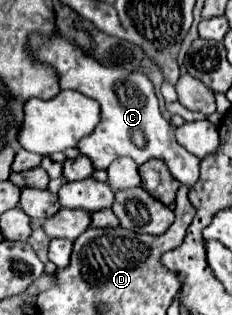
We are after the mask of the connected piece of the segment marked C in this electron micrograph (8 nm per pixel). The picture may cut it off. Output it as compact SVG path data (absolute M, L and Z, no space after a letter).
M53 34L49 40L45 36L31 36L29 48L31 48L31 52L35 52L39 56L41 62L47 62L57 70L59 84L61 84L63 90L67 90L67 88L77 90L77 92L81 92L81 94L85 94L85 96L89 96L89 98L93 98L93 100L97 100L101 104L101 122L99 122L99 126L93 130L91 136L87 136L87 138L83 138L79 142L81 154L89 156L95 168L107 168L113 160L117 160L121 156L133 158L137 162L137 166L141 166L143 162L147 162L151 158L161 158L169 166L169 172L181 184L195 184L199 180L199 158L177 144L173 128L169 126L169 122L159 112L157 96L155 96L153 84L149 82L147 76L143 76L141 72L129 72L125 68L105 68L99 62L95 64L93 58L85 56L71 40L67 40L67 38L59 36L59 34Z

